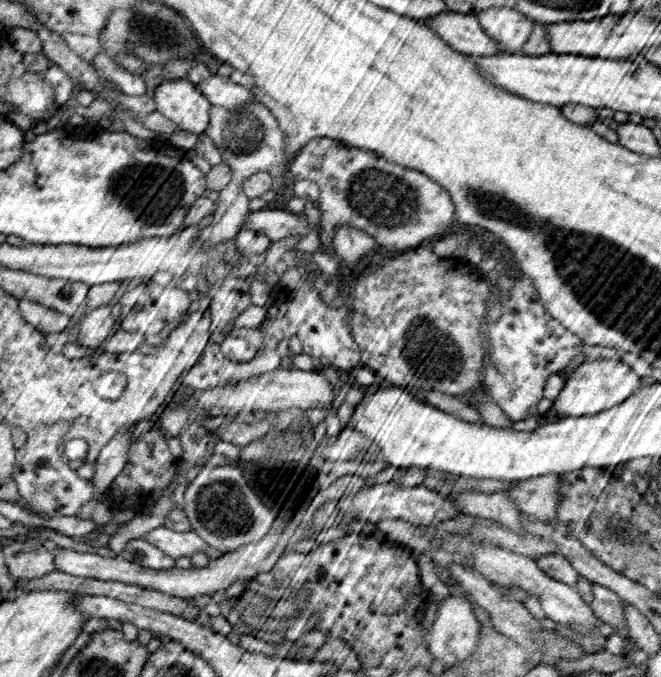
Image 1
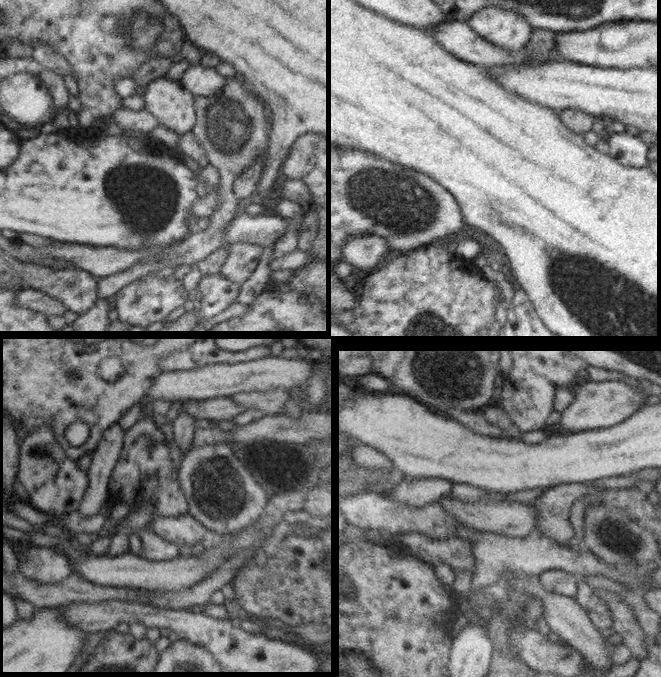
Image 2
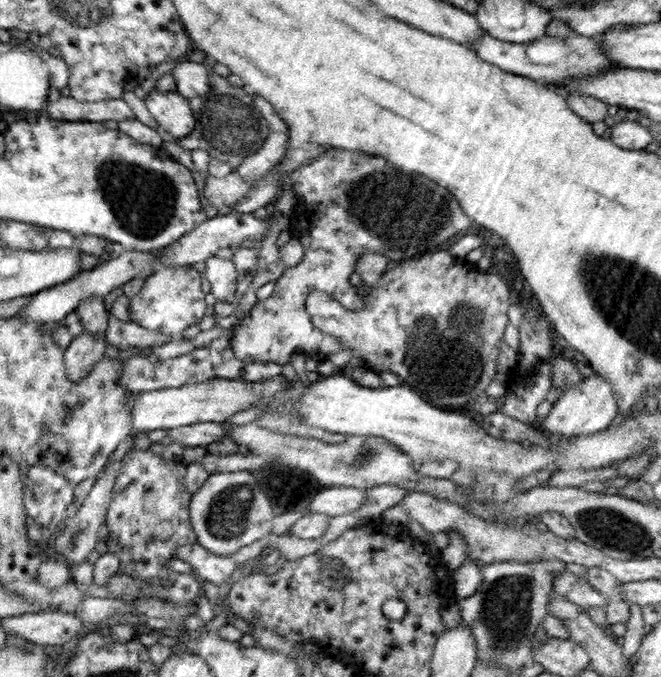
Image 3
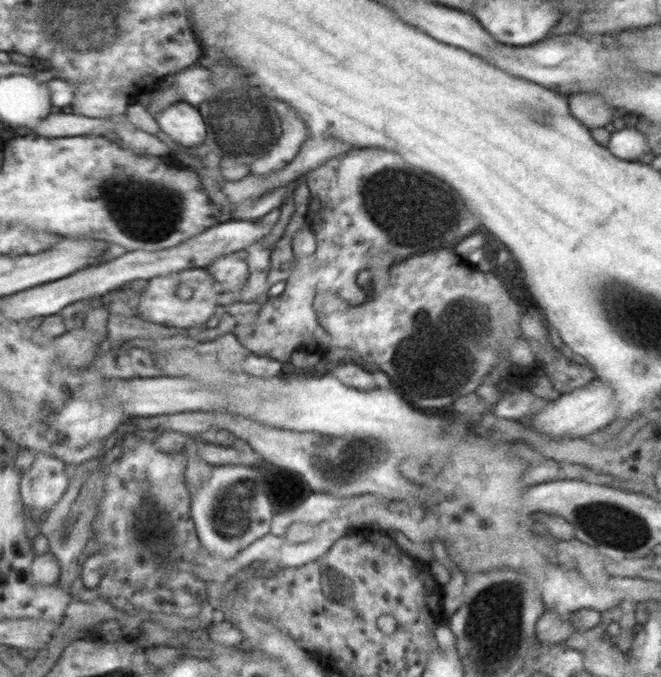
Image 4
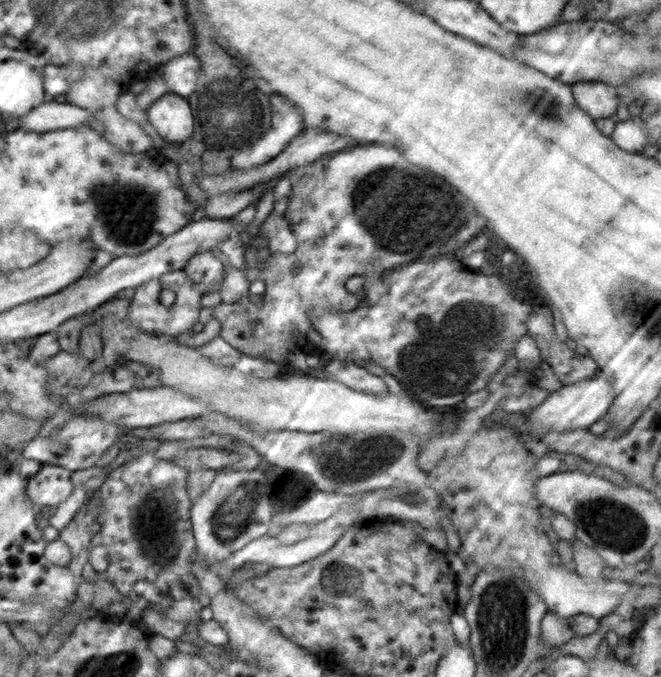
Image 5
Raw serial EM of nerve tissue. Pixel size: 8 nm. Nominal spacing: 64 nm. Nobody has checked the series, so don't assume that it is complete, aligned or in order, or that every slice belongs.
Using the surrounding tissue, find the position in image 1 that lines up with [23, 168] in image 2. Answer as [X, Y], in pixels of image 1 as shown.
[23, 167]

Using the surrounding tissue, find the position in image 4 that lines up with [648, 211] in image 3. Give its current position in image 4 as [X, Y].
[646, 229]

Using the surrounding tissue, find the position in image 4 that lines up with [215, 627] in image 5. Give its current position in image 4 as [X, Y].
[227, 628]

